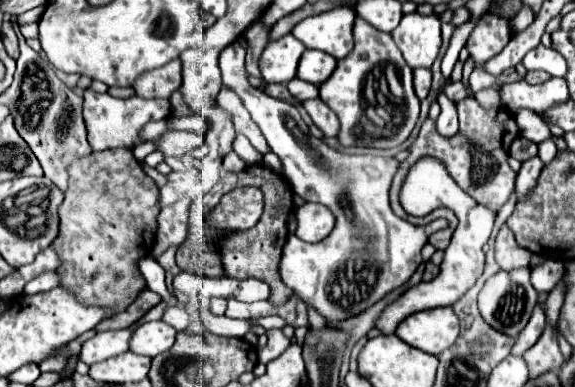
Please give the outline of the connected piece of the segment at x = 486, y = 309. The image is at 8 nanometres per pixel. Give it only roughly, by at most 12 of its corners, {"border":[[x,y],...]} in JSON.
{"border":[[529,266],[499,270],[479,292],[495,330],[517,338],[537,304]]}

